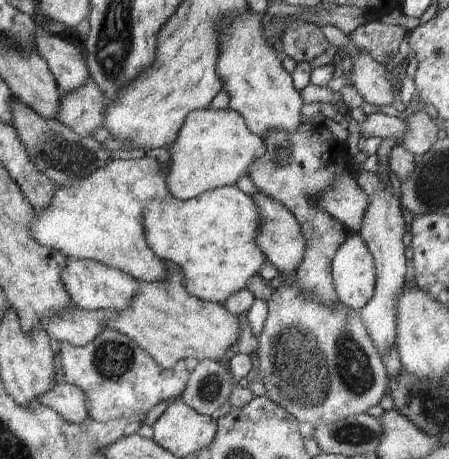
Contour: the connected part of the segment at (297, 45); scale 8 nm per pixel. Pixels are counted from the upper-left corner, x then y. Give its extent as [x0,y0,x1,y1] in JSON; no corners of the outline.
[280,21,338,69]

